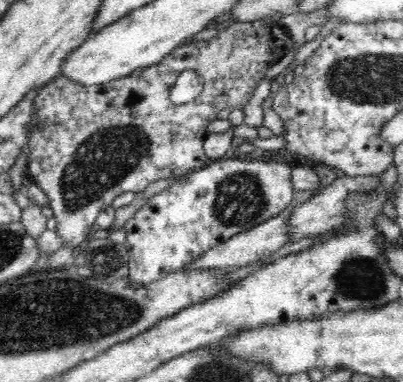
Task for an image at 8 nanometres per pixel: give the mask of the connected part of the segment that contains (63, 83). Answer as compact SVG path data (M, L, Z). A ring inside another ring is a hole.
M258 19L254 22L235 22L228 28L225 28L216 37L211 40L196 40L189 41L187 44L174 49L168 56L165 56L158 64L147 66L144 69L136 69L134 72L127 74L122 78L114 79L104 84L96 84L92 86L82 86L76 84L73 80L70 80L67 76L60 74L58 77L47 82L38 94L33 99L33 106L35 106L36 120L42 122L42 128L36 128L29 136L28 144L28 161L26 174L34 177L34 182L40 188L42 192L46 194L48 198L49 207L53 210L53 216L56 218L56 234L64 241L64 247L70 247L71 249L81 248L91 237L92 231L96 228L96 217L102 210L106 210L108 206L112 204L112 201L116 196L124 194L124 192L144 192L152 182L156 180L162 180L162 178L179 178L206 166L210 159L206 156L203 142L208 133L207 125L216 119L216 115L220 110L231 106L233 109L242 107L246 102L250 102L250 99L254 96L254 90L264 80L264 76L272 66L276 66L284 56L288 56L290 52L296 50L296 42L292 39L291 33L287 28L280 25L280 23L274 21L272 24L268 24L264 19ZM185 70L195 70L203 78L203 91L200 96L197 96L192 102L186 104L175 105L169 100L169 88L172 88L177 76Z

